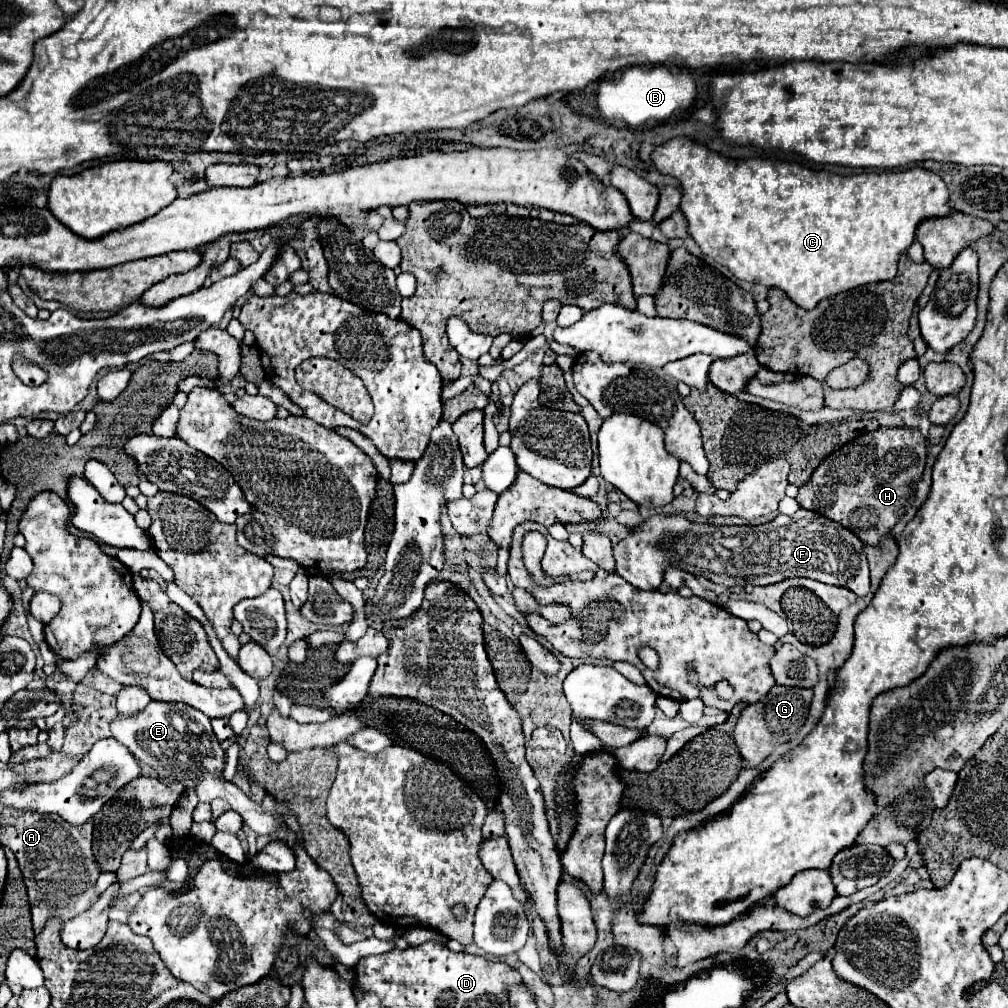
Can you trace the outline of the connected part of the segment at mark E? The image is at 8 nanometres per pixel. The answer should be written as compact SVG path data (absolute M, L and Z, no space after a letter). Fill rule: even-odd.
M152 700L140 714L124 716L118 714L112 720L112 736L124 744L142 764L154 768L158 774L176 778L176 780L194 780L198 782L196 792L200 802L212 802L214 798L224 798L230 802L232 810L240 812L244 824L256 834L270 836L280 828L280 820L256 804L250 796L246 796L234 782L224 782L220 778L220 770L224 768L224 750L220 748L210 718L206 718L200 710L184 706L180 702L156 702Z

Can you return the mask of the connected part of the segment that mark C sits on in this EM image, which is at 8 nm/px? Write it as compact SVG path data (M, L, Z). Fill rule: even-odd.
M678 136L672 138L664 144L660 144L654 152L652 152L652 162L656 166L656 170L660 174L668 174L680 180L682 186L682 204L680 210L688 222L688 232L694 238L694 242L700 246L700 250L714 258L716 262L720 262L722 266L726 266L738 280L744 282L756 282L762 284L766 288L780 288L788 294L788 298L792 298L794 304L798 304L804 310L812 310L820 300L828 298L828 296L836 296L840 292L858 288L862 284L870 284L870 282L882 282L882 280L892 280L896 276L896 262L898 256L902 252L906 252L910 248L910 244L914 242L914 232L916 226L926 220L926 218L934 218L934 216L946 216L952 212L950 200L948 200L948 188L942 182L942 178L926 168L910 168L910 170L902 170L902 172L862 172L862 174L832 174L828 170L812 170L806 168L798 162L788 162L788 160L776 160L776 158L762 158L762 156L752 156L752 158L726 158L720 156L712 150L708 150L704 144L694 142L686 136Z

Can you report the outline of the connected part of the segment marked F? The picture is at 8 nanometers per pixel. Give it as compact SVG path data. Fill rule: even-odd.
M800 508L792 516L778 514L772 522L758 524L758 526L712 526L712 524L696 524L686 520L680 514L656 514L636 526L624 540L614 546L614 560L616 560L616 574L628 580L638 590L658 590L668 568L680 568L694 576L704 576L714 584L722 584L726 588L732 586L770 586L778 584L786 578L812 578L824 584L842 586L852 590L858 596L864 596L870 590L870 570L864 554L864 544L856 534L848 528L824 518L816 512Z

